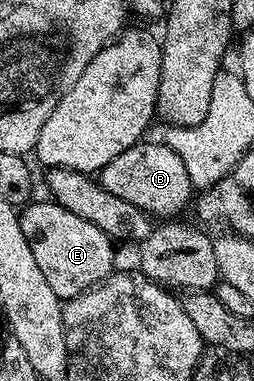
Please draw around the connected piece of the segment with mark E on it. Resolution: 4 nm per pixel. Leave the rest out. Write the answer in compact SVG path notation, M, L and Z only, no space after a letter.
M29 203L20 212L22 234L26 234L26 242L30 242L30 250L50 290L54 290L59 300L67 302L103 284L117 267L113 240L98 226L90 226L90 222L78 218L78 214L70 214L58 203L36 203Z

